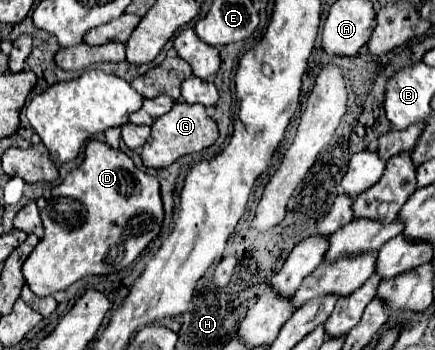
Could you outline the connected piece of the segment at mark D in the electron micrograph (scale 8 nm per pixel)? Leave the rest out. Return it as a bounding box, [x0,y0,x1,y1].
[22,140,164,298]

